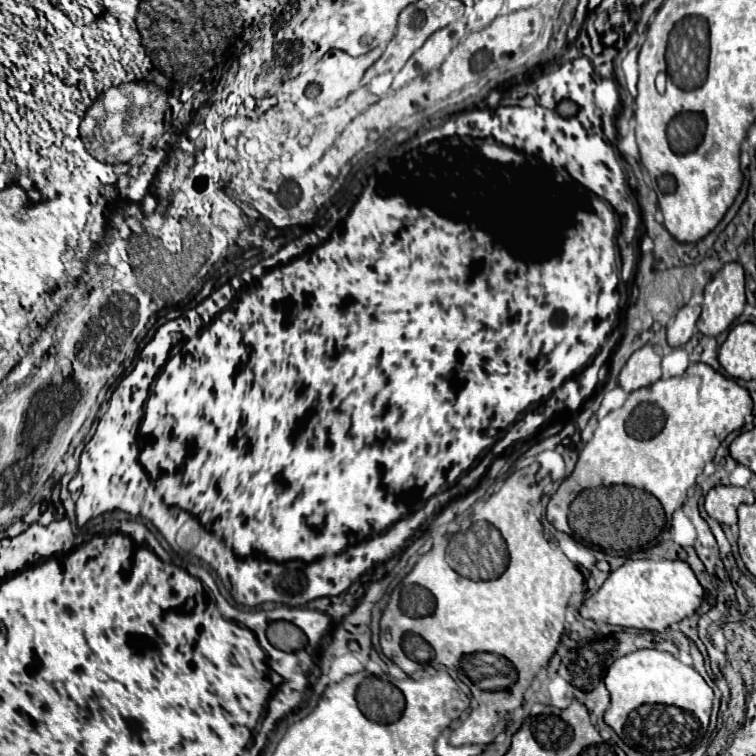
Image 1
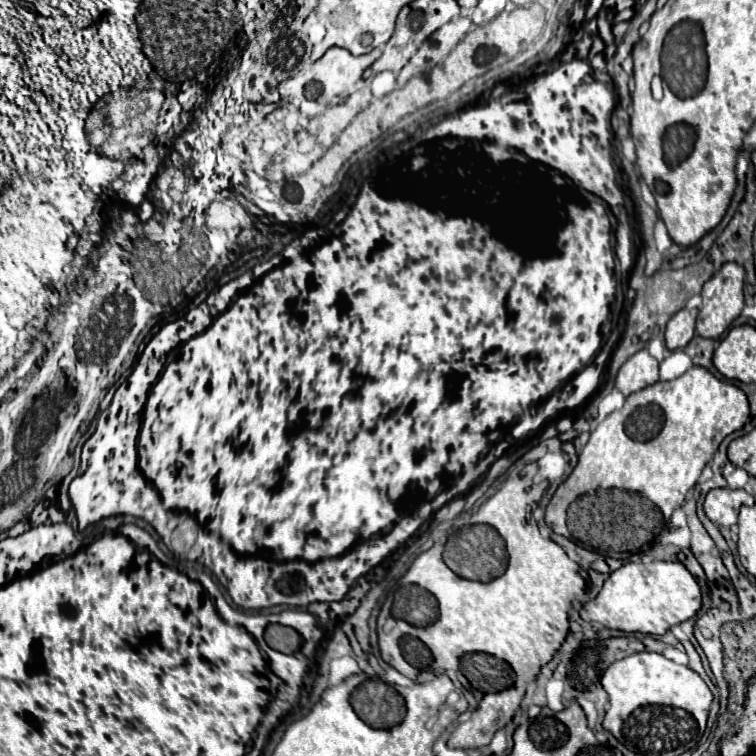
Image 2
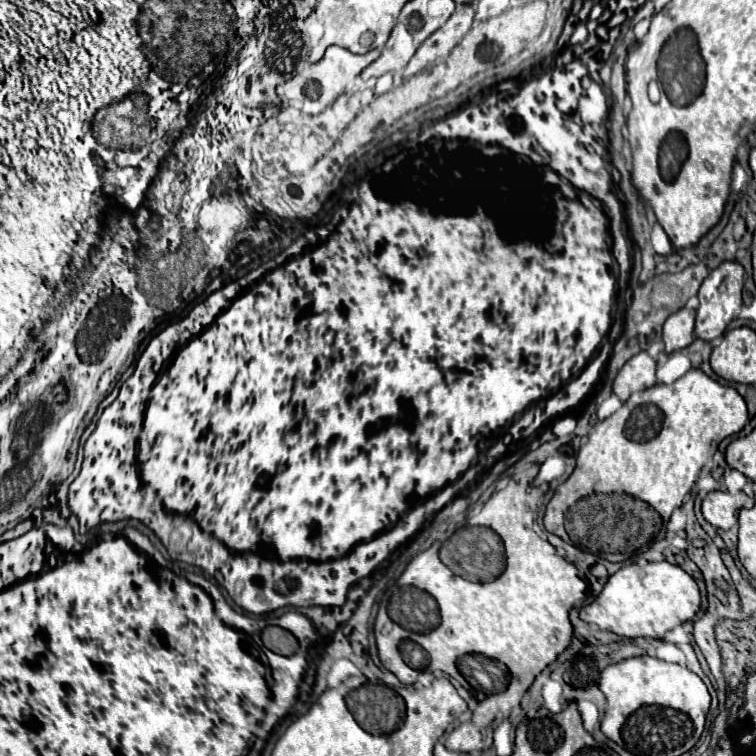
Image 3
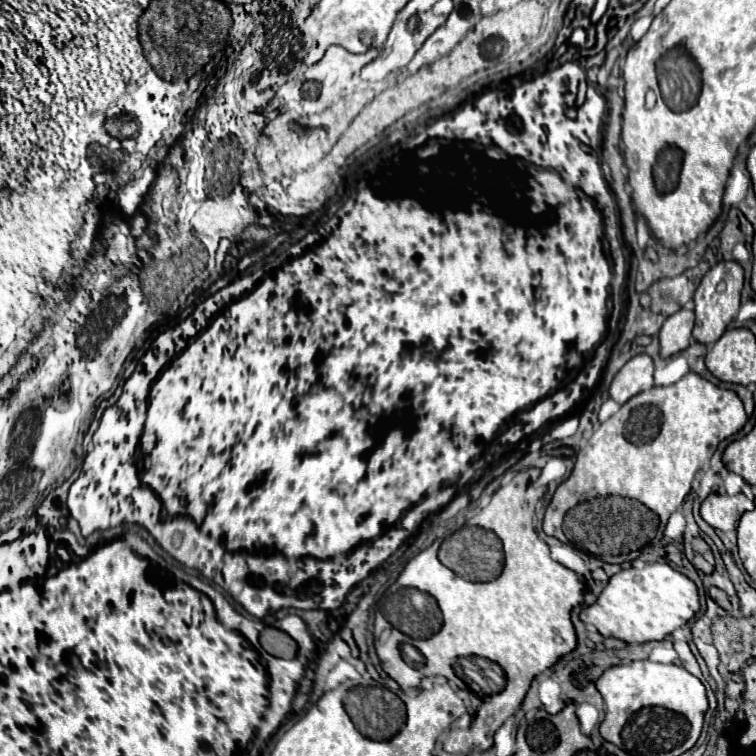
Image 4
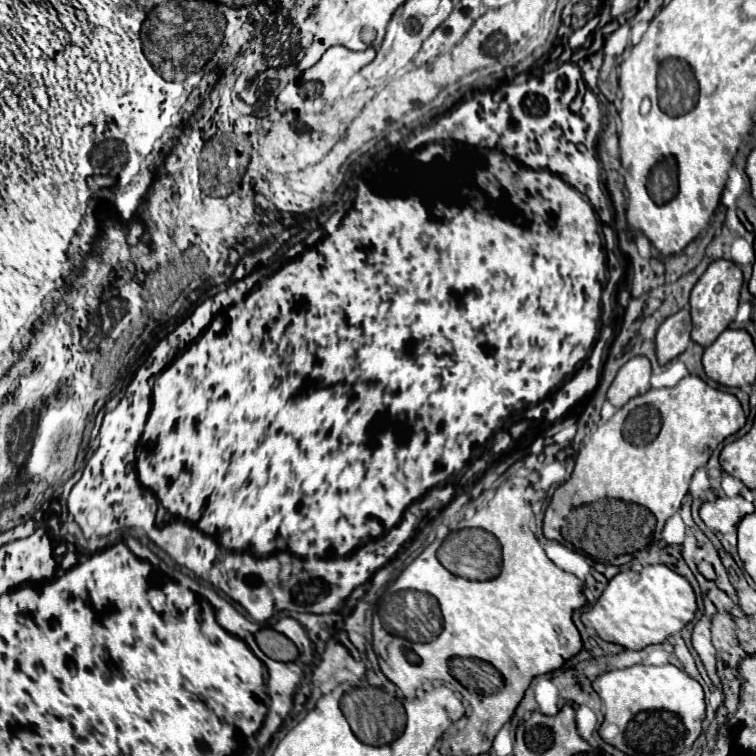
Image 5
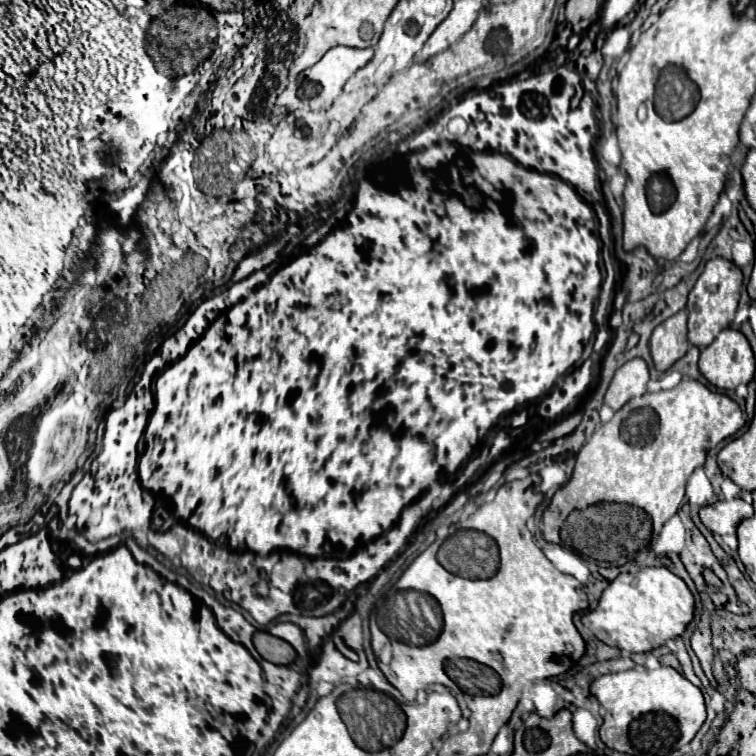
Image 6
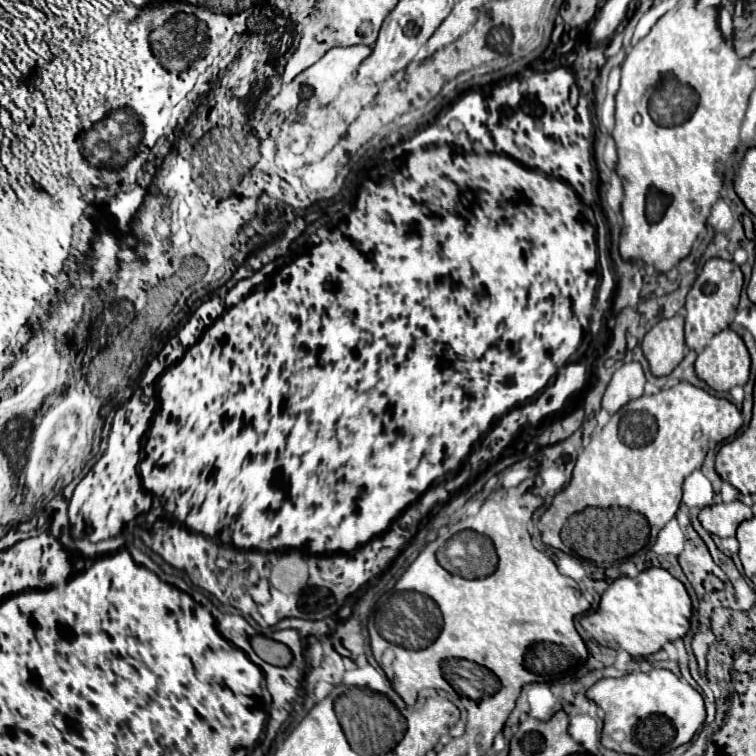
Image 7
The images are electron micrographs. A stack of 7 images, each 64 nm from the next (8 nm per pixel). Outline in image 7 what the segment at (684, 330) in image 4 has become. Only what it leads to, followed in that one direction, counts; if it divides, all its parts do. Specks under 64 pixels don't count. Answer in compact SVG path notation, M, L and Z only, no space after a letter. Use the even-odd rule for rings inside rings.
M684 314L660 320L642 342L644 354L654 376L668 376L684 358L688 346L684 342Z

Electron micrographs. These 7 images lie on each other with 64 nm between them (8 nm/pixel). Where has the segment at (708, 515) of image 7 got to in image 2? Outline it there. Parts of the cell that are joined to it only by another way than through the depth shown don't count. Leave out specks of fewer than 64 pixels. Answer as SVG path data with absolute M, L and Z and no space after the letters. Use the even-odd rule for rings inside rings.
M714 488L708 492L704 500L704 512L706 516L718 524L730 528L738 522L738 510L740 506L752 506L754 498L746 490L730 490L730 488Z

